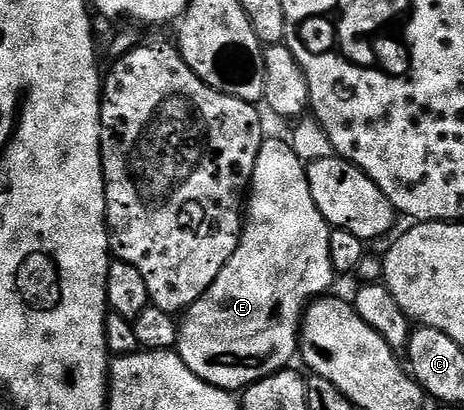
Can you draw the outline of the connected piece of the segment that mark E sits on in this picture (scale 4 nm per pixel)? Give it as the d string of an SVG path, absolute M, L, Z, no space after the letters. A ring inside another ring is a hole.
M265 138L257 153L253 173L236 253L228 257L228 265L220 269L220 277L216 277L202 296L186 308L180 319L176 348L184 365L188 365L196 377L231 393L241 392L256 381L291 366L290 358L299 354L298 333L303 311L311 301L325 296L336 280L332 257L328 257L328 237L332 228L320 209L316 209L312 189L308 189L305 164L296 157L289 142L283 138Z

